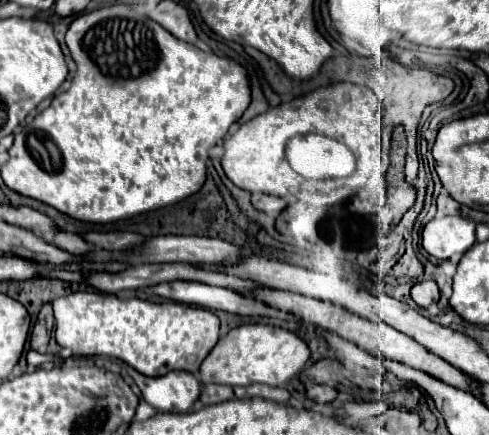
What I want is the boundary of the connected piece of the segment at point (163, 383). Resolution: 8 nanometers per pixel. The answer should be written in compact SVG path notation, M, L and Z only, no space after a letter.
M128 367L128 373L140 387L144 401L156 407L158 411L186 413L200 397L200 383L188 371L172 371L156 379L146 377L134 371L132 367Z

